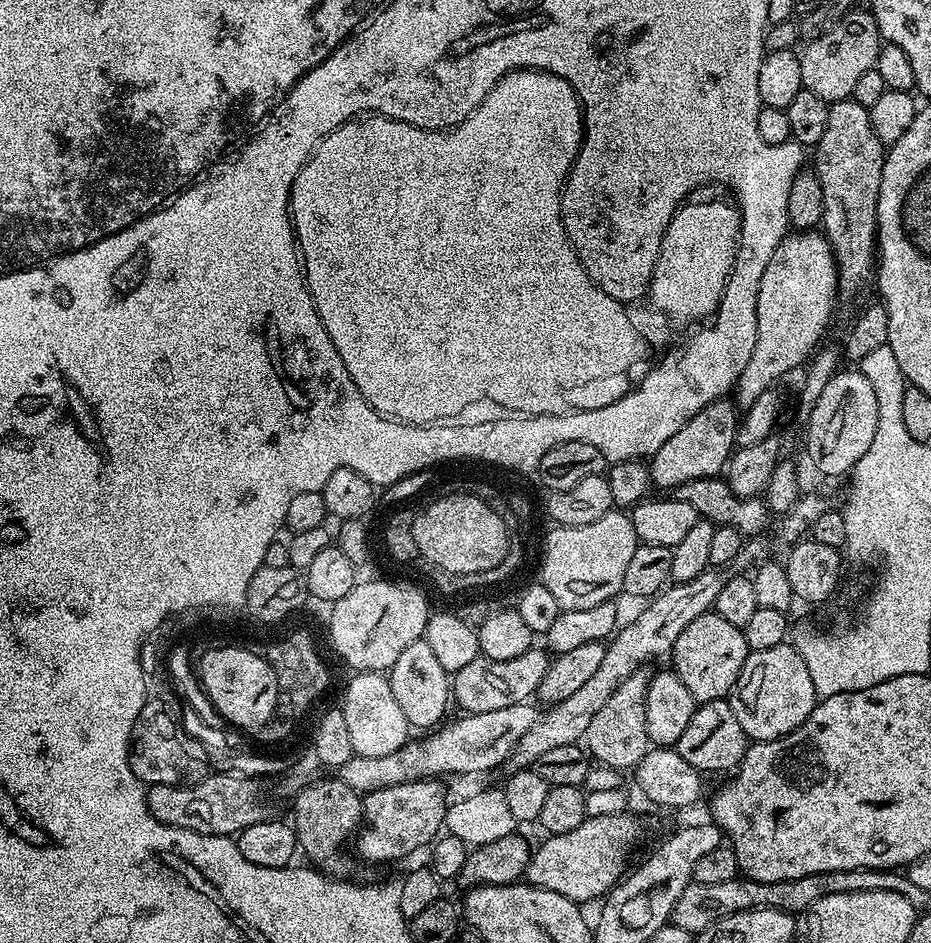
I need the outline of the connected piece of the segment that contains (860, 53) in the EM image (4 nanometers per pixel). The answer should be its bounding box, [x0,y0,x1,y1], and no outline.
[799,10,880,102]

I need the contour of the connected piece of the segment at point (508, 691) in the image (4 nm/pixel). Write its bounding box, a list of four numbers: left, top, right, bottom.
[450,648,550,714]

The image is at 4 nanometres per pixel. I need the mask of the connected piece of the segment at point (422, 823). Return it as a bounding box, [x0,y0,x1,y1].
[354,778,450,864]

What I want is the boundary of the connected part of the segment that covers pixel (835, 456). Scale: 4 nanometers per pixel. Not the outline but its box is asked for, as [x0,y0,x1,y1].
[806,370,878,476]

